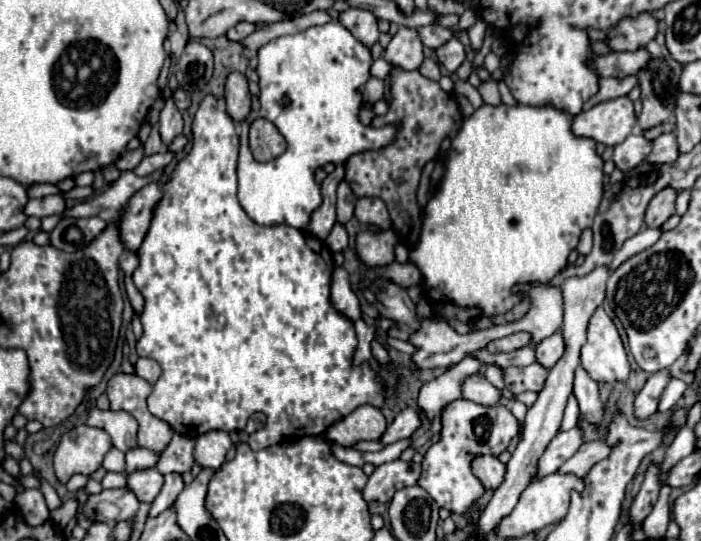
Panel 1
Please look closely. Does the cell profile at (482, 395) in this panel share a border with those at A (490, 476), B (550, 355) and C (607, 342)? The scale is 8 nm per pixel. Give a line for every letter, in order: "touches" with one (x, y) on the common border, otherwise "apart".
A: apart
B: apart
C: apart

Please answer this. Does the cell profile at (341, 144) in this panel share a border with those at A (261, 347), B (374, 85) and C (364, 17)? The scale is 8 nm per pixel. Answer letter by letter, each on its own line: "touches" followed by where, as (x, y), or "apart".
A: touches (241, 204)
B: touches (362, 92)
C: touches (352, 35)

